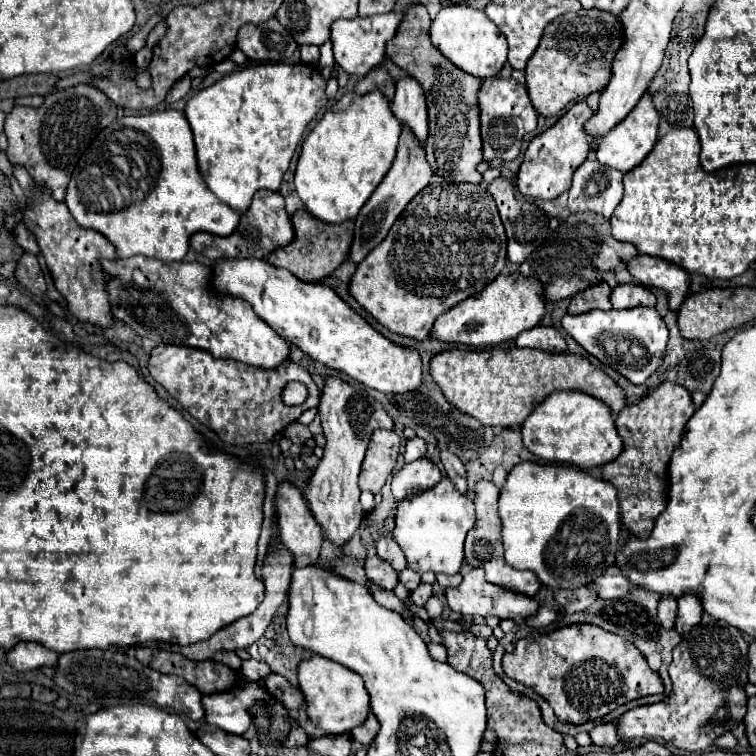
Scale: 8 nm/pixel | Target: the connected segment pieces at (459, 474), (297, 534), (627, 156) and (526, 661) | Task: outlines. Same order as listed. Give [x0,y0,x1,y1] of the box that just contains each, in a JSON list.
[[440,451,468,495],[276,481,322,567],[596,93,658,171],[502,625,664,723]]

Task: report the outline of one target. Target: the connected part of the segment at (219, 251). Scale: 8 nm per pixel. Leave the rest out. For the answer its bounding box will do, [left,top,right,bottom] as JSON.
[190,189,294,261]

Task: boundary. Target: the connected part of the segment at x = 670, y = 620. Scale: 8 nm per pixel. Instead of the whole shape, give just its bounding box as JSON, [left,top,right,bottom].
[658,597,676,629]

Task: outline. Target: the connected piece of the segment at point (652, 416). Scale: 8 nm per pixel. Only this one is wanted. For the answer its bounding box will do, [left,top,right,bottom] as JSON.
[600,381,696,537]

